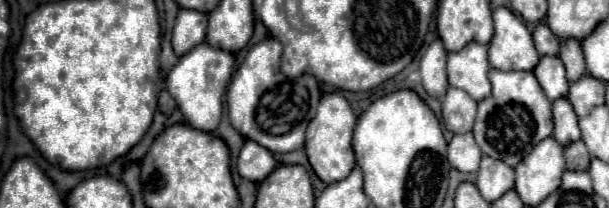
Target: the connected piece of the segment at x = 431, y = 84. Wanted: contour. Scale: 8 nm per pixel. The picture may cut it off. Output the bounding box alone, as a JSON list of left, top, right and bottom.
[421,40,447,96]

